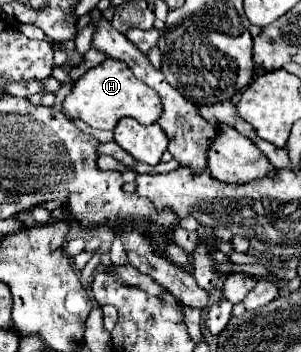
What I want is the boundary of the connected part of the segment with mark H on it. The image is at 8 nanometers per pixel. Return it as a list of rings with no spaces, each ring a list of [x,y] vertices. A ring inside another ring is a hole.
[[[107,58],[99,66],[87,70],[63,100],[63,112],[69,118],[81,120],[97,130],[113,130],[123,116],[131,116],[141,124],[153,124],[161,116],[161,102],[153,88],[137,80],[129,66],[119,60]]]

